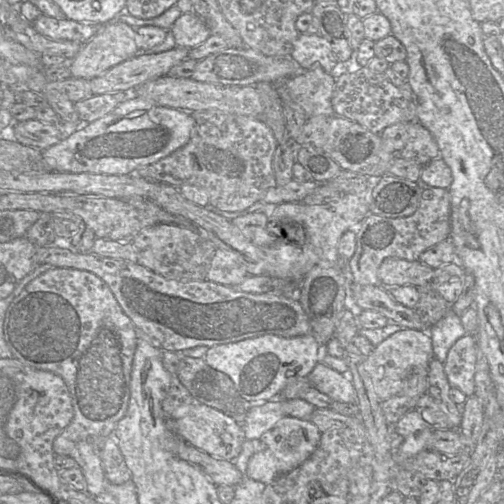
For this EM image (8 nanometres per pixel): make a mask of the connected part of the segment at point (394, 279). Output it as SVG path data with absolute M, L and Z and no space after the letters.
M386 258L378 268L378 277L385 287L421 287L432 281L434 269L419 260Z

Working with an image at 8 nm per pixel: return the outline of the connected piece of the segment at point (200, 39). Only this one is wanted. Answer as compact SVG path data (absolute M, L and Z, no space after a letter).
M182 13L171 27L178 47L187 49L203 43L211 34L204 21L195 13Z

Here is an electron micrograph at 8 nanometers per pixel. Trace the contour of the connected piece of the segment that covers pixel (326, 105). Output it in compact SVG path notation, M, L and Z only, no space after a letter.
M316 66L283 81L276 87L286 87L291 99L305 112L307 117L335 115L332 94L336 79L321 66Z

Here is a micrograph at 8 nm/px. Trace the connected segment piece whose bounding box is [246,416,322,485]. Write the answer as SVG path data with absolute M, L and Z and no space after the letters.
M283 417L270 431L266 432L260 440L261 450L253 454L247 465L247 476L265 485L277 477L285 475L301 465L317 448L321 432L310 420L296 417Z

